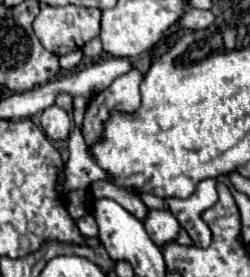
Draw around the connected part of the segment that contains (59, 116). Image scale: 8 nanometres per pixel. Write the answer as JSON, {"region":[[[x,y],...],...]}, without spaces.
{"region":[[[54,104],[42,112],[40,126],[50,140],[66,140],[72,128],[72,120],[60,106]]]}

